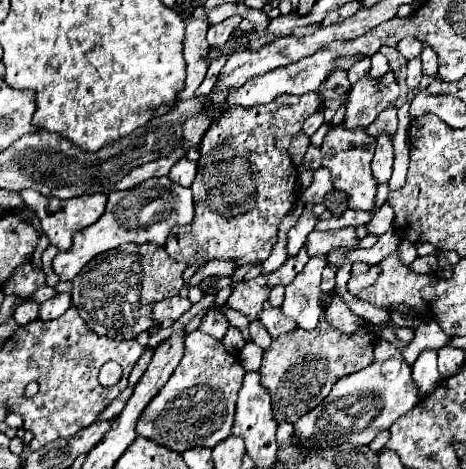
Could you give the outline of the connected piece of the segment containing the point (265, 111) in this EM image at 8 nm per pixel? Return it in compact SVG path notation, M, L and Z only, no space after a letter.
M306 93L298 97L278 95L278 99L272 99L268 105L258 105L250 109L232 105L224 111L222 119L216 121L210 131L206 131L200 143L198 175L190 187L194 193L196 209L194 221L188 227L178 229L178 233L170 235L164 245L174 259L196 267L204 267L212 259L224 259L234 261L236 269L246 265L260 265L268 259L274 243L278 241L278 227L298 199L298 169L292 163L288 147L292 143L292 137L300 133L302 123L318 111L318 103L318 93Z

